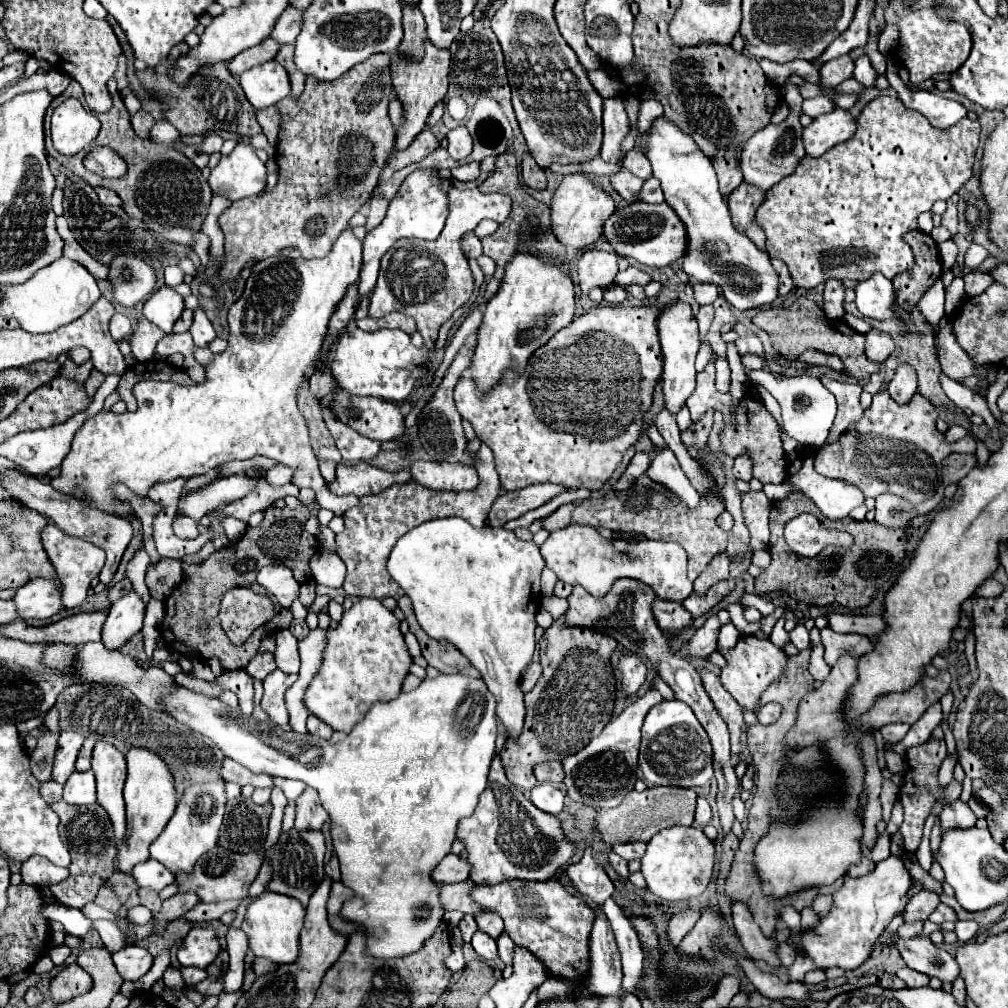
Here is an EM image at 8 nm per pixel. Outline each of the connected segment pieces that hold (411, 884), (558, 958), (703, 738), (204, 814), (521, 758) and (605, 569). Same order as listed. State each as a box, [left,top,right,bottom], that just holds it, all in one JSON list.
[[161,674,495,958],[471,880,595,982],[639,700,713,788],[151,780,227,872],[501,618,617,788],[541,526,693,602]]

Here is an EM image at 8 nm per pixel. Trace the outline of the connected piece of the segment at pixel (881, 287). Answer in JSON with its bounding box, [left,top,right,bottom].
[855,274,899,320]

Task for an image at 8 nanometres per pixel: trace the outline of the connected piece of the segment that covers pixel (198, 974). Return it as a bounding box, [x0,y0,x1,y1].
[181,966,207,986]

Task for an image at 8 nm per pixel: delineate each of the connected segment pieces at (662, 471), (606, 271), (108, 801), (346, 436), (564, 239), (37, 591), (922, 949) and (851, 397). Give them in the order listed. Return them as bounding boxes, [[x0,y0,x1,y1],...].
[[647,448,699,506],[577,250,619,294],[91,740,125,842],[323,406,381,462],[551,176,613,250],[15,578,63,620],[891,934,959,982],[823,378,863,444]]

